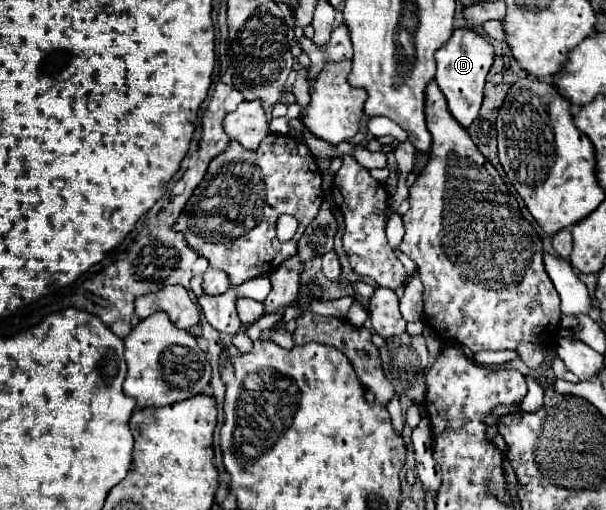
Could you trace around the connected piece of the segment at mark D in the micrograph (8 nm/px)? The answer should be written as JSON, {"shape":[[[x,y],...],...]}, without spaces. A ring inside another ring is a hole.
{"shape":[[[456,27],[450,39],[436,53],[436,63],[438,63],[436,83],[448,99],[450,113],[464,127],[468,127],[478,117],[478,111],[482,105],[484,79],[492,67],[492,61],[494,61],[492,43],[484,39],[480,33],[476,33],[474,29],[464,29],[464,27]]]}

